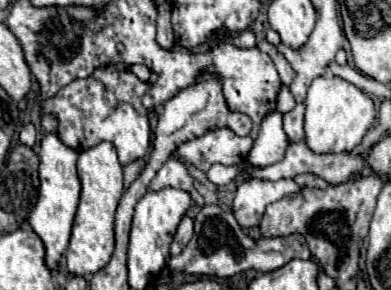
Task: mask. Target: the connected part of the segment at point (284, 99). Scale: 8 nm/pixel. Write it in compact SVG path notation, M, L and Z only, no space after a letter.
M282 85L280 93L278 93L278 105L276 105L276 109L280 113L288 113L290 109L294 109L294 105L296 105L296 101L294 101L294 97L290 93L290 87L288 85Z

